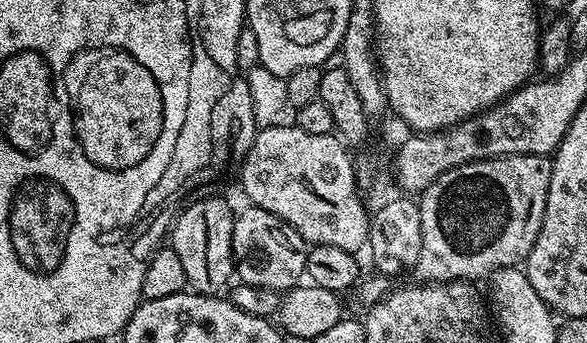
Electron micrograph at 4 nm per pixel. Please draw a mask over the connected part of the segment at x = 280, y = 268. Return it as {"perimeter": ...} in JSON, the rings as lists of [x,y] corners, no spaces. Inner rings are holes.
{"perimeter":[[[247,205],[244,208],[236,214],[233,225],[233,253],[238,278],[240,275],[243,278],[240,280],[248,287],[264,287],[280,293],[290,291],[304,278],[308,243],[281,217],[260,207]]]}

